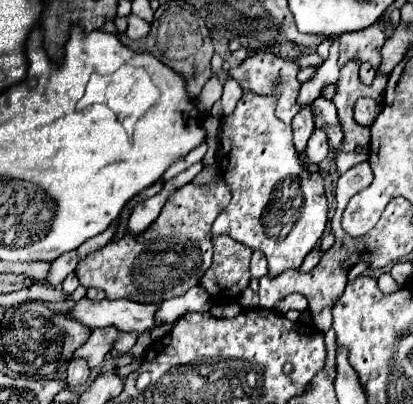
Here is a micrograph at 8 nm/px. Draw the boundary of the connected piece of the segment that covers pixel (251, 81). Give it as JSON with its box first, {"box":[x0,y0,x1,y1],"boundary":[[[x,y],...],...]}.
{"box":[234,53,300,125],"boundary":[[[256,53],[252,57],[248,57],[244,63],[240,63],[236,69],[234,69],[234,79],[246,89],[246,91],[252,91],[256,95],[276,95],[280,97],[278,99],[278,105],[276,105],[276,117],[290,125],[292,117],[300,111],[300,105],[296,103],[296,97],[298,97],[298,89],[300,89],[300,81],[296,79],[296,73],[298,73],[298,65],[294,65],[292,61],[288,59],[280,59],[272,53]]]}

